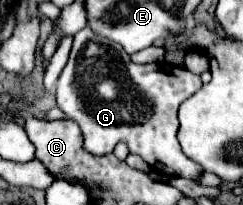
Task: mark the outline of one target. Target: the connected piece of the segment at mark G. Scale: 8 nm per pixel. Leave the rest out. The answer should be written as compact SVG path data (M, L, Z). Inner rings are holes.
M83 28L75 34L71 56L67 66L61 72L57 86L57 106L75 120L83 130L85 150L95 156L105 156L113 152L119 142L125 142L131 154L141 156L151 168L167 174L191 178L203 174L203 168L187 158L177 140L179 120L177 110L183 100L193 96L201 88L201 78L187 68L173 66L167 62L155 64L133 64L127 52L95 32L91 28ZM97 66L111 66L111 76L107 74L97 84ZM129 86L137 86L143 96L141 104L133 104L129 108Z

